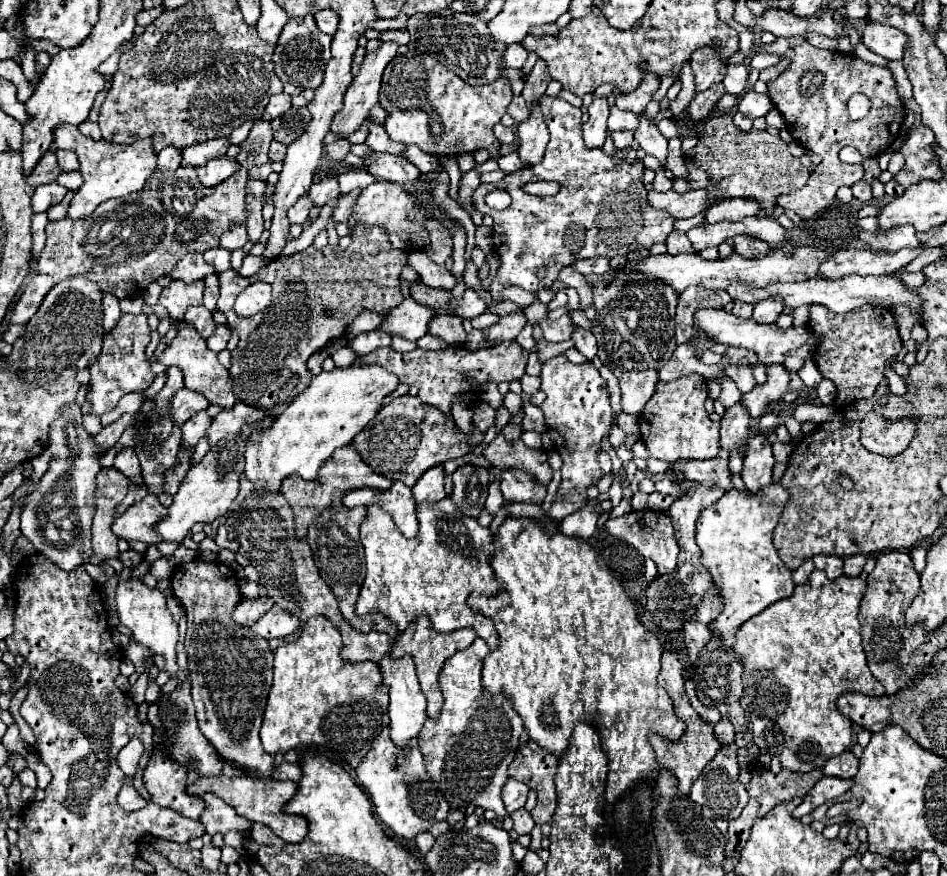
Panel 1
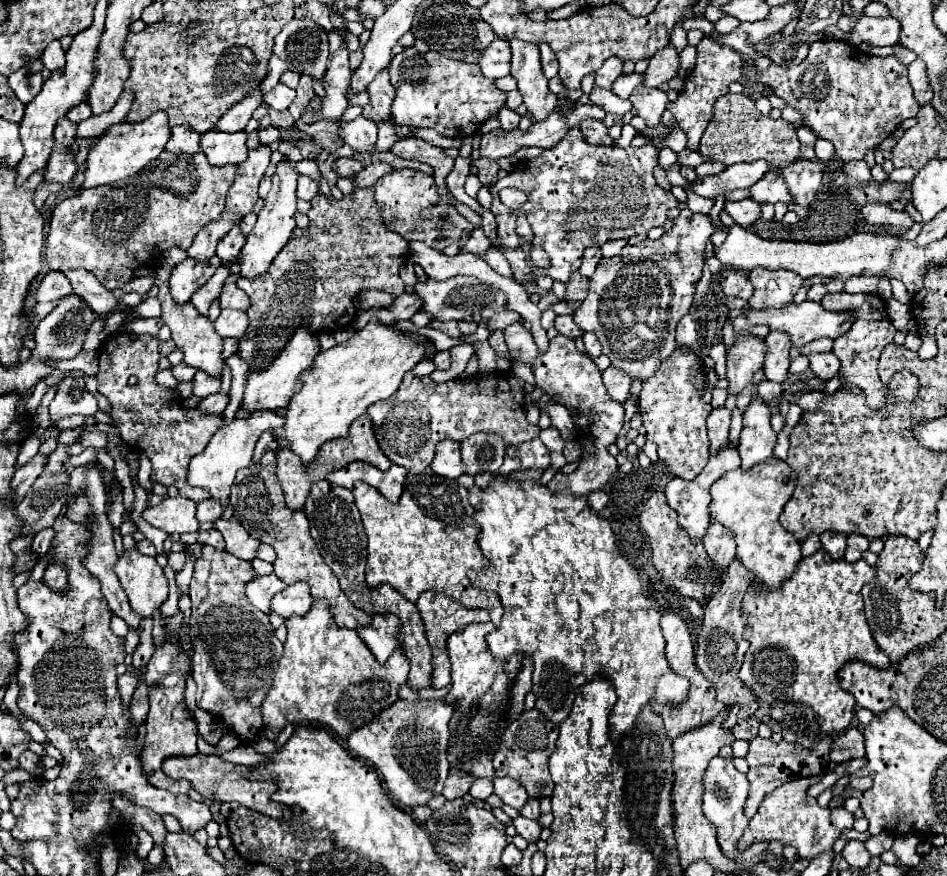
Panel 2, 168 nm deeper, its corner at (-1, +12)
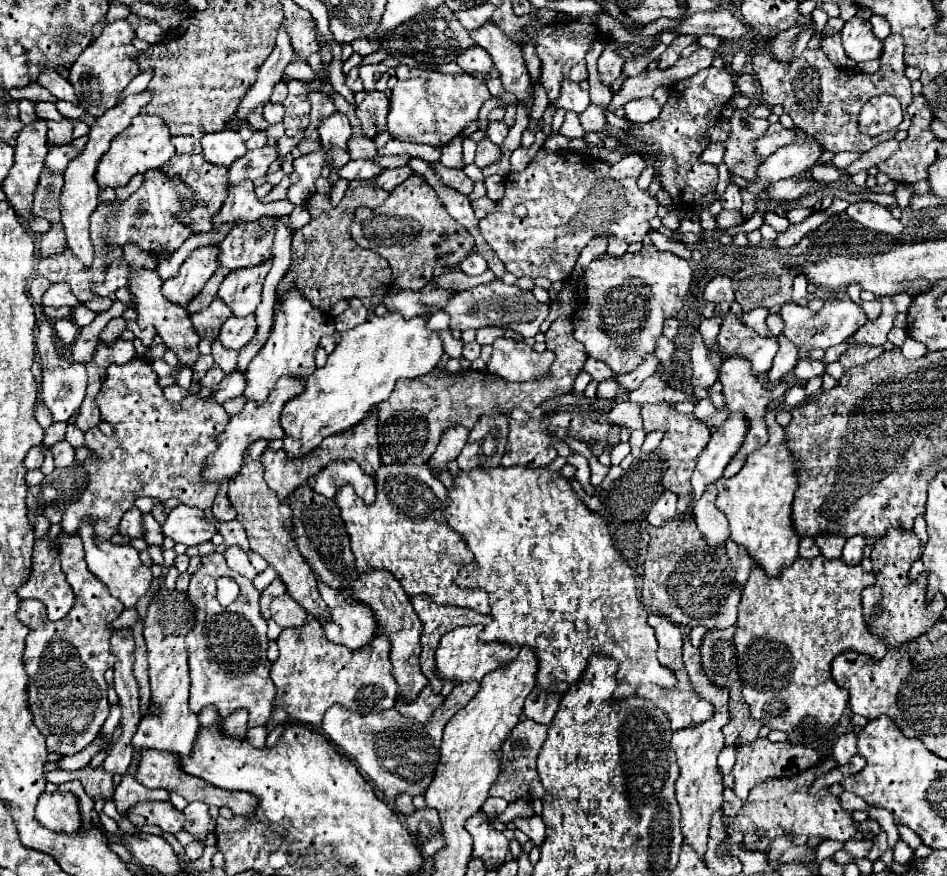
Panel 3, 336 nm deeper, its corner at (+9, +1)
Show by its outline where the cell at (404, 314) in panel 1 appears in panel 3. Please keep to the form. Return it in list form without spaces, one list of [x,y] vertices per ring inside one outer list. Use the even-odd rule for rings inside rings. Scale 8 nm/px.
[[[495,280],[491,284],[481,284],[465,292],[453,292],[449,296],[449,302],[445,306],[445,312],[449,314],[451,322],[449,328],[457,330],[467,330],[467,328],[483,328],[483,326],[499,326],[499,328],[509,328],[519,332],[521,336],[535,336],[541,328],[541,324],[547,318],[549,304],[533,304],[531,292],[525,292],[517,286],[507,286],[501,280]]]

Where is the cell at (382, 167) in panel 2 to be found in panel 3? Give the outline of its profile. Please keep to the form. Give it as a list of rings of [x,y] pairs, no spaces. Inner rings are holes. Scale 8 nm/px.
[[[409,166],[395,168],[395,170],[381,170],[381,174],[377,174],[371,182],[377,184],[377,188],[393,190],[397,184],[401,184],[403,180],[407,180],[411,174],[413,174],[413,170]]]

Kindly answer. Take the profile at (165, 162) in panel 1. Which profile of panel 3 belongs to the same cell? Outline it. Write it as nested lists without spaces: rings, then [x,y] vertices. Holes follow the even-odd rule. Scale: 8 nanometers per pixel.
[[[177,136],[173,138],[173,146],[177,148],[177,154],[199,154],[201,144],[193,136]]]

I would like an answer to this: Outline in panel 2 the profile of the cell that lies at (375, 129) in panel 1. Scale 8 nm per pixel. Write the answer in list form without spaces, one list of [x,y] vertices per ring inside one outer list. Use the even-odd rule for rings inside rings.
[[[401,139],[399,143],[395,143],[391,147],[391,151],[397,157],[429,164],[435,171],[445,167],[447,159],[449,159],[449,171],[453,169],[453,159],[447,157],[441,147],[433,147],[433,145],[429,145],[429,143],[421,141],[421,139]]]

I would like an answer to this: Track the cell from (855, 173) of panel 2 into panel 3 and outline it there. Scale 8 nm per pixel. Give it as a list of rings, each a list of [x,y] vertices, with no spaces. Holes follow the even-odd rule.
[[[817,164],[811,168],[811,176],[815,182],[823,182],[823,184],[833,184],[841,178],[841,172],[835,166],[829,164]]]

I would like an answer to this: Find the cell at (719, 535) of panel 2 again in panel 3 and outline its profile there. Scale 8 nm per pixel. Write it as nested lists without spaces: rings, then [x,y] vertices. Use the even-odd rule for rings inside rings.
[[[711,484],[705,490],[705,496],[701,496],[701,500],[697,502],[697,508],[693,510],[695,524],[697,524],[703,540],[711,548],[719,548],[729,540],[729,522],[727,522],[725,514],[715,508],[715,494],[717,494],[715,490],[717,488]]]

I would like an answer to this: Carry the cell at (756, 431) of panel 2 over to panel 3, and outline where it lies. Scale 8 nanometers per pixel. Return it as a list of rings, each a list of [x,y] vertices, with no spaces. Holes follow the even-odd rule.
[[[735,356],[733,360],[723,360],[723,366],[721,366],[721,370],[719,370],[719,380],[721,380],[721,384],[723,384],[723,396],[725,396],[725,400],[727,400],[727,410],[729,410],[729,412],[741,412],[741,414],[745,416],[747,424],[749,424],[747,436],[745,436],[745,440],[743,440],[743,446],[739,448],[739,452],[733,456],[733,460],[729,462],[729,466],[727,466],[725,472],[723,472],[725,478],[731,478],[731,476],[735,476],[735,474],[743,468],[747,456],[749,456],[753,450],[761,448],[761,446],[767,442],[767,424],[765,424],[765,418],[763,418],[763,416],[765,416],[765,410],[767,410],[767,404],[771,402],[771,396],[783,396],[788,389],[788,385],[782,381],[779,385],[775,386],[773,390],[767,390],[767,388],[765,388],[763,384],[759,384],[759,380],[751,374],[749,362],[747,362],[747,360],[741,360],[739,356]]]

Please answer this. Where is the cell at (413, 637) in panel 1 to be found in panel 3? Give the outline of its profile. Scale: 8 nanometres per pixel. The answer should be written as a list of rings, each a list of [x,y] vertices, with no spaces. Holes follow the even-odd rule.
[[[415,596],[411,604],[423,622],[423,636],[421,636],[421,670],[427,676],[433,692],[441,692],[443,682],[435,676],[435,648],[441,636],[459,626],[473,626],[473,624],[489,624],[489,614],[479,614],[473,610],[457,608],[457,606],[437,606],[429,596]]]

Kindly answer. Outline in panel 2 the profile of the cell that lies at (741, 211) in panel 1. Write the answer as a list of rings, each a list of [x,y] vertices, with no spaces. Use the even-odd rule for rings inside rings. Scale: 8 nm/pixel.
[[[779,169],[769,171],[767,177],[763,177],[761,181],[757,181],[751,187],[751,199],[757,203],[779,203],[779,201],[785,205],[793,203],[793,197],[791,197]]]

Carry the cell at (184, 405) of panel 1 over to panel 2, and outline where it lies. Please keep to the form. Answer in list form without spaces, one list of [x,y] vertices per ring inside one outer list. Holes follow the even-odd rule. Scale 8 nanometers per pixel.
[[[197,371],[195,373],[195,379],[193,379],[193,395],[197,397],[207,397],[211,393],[217,393],[221,387],[221,379],[217,377],[211,377],[203,371]]]

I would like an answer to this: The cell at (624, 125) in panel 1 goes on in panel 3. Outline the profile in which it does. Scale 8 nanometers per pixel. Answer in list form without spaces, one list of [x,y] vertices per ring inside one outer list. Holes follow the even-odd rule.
[[[565,82],[561,86],[559,100],[555,100],[551,104],[557,106],[557,108],[565,108],[565,110],[571,110],[571,112],[581,114],[591,104],[591,100],[589,100],[589,94],[579,88],[577,82]]]

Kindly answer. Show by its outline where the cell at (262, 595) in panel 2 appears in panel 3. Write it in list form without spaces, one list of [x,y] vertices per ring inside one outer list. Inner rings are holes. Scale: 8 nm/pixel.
[[[273,580],[263,592],[261,592],[261,600],[259,600],[259,604],[261,604],[261,616],[265,618],[265,620],[269,620],[269,604],[271,604],[271,600],[275,598],[275,596],[281,596],[281,594],[285,594],[285,586],[281,584],[281,580]]]

